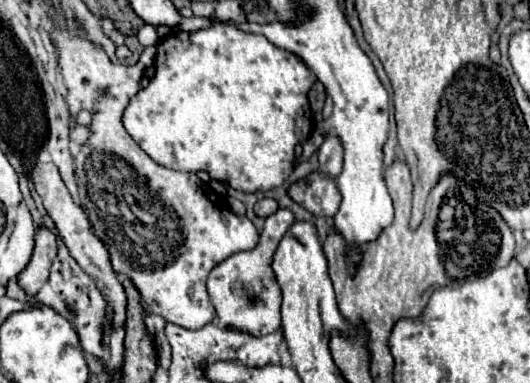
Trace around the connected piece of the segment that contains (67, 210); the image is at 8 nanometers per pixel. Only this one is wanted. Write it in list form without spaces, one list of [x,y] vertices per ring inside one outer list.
[[[48,162],[48,164],[36,164],[36,168],[32,170],[32,182],[36,186],[36,192],[42,196],[42,202],[50,214],[50,218],[56,222],[58,226],[58,240],[64,242],[68,246],[68,250],[72,252],[72,256],[78,260],[78,264],[82,266],[82,270],[96,282],[96,286],[100,288],[102,296],[108,302],[108,312],[112,316],[112,326],[122,328],[126,324],[126,294],[124,288],[120,284],[118,274],[112,270],[110,258],[108,258],[108,250],[104,248],[104,244],[90,232],[90,222],[88,222],[88,214],[78,208],[70,196],[70,192],[66,190],[58,168]]]

